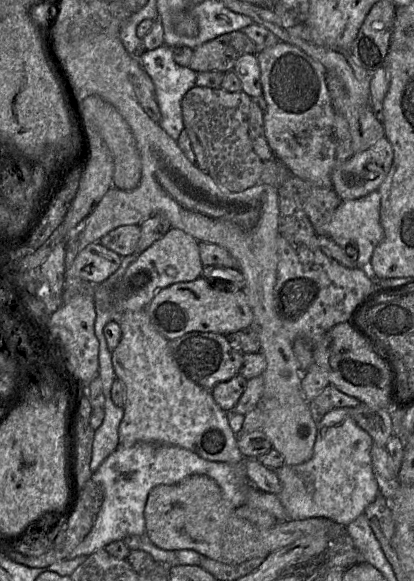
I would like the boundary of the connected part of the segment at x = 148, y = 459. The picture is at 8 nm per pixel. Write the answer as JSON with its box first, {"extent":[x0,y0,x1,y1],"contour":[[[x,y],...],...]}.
{"extent":[67,442,248,556],"contour":[[[138,442],[133,446],[119,445],[93,473],[92,480],[102,486],[104,499],[95,523],[85,539],[67,556],[89,556],[115,540],[128,535],[145,536],[145,505],[149,492],[159,484],[174,485],[191,475],[205,475],[214,480],[227,503],[233,508],[246,503],[248,481],[245,460],[237,465],[210,461],[187,449],[163,443]]]}

